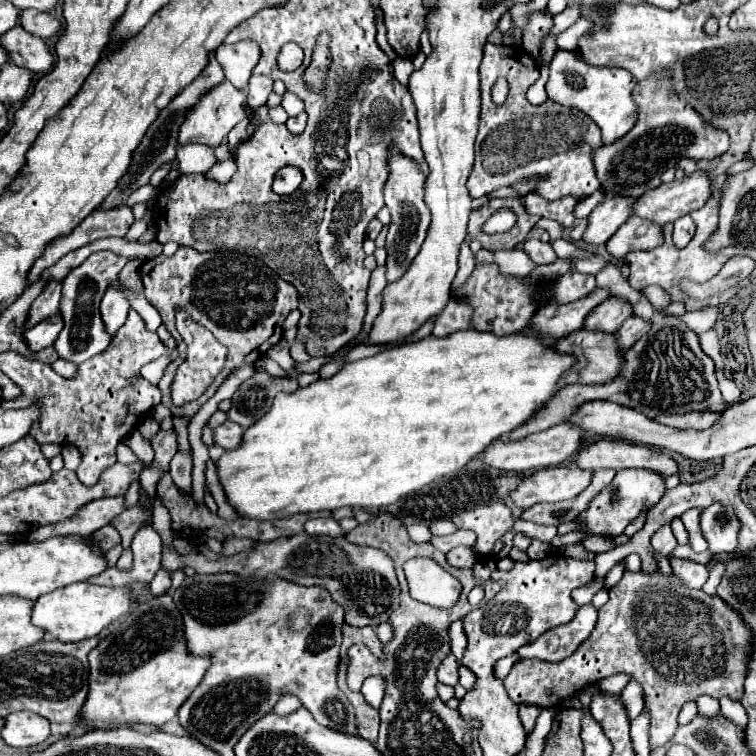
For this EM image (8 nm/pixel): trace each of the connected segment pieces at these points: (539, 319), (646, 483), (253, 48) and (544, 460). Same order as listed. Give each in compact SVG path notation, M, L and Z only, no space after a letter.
M596 287L590 295L586 295L584 299L572 301L572 303L550 303L544 305L534 317L532 317L532 325L540 331L540 333L548 333L552 337L564 337L572 331L578 331L584 327L584 319L586 315L602 301L606 301L610 297L610 291L606 291L604 287Z
M622 469L616 473L614 481L604 487L592 501L578 519L574 519L580 525L580 531L590 531L590 533L608 533L608 535L620 535L630 521L634 521L640 513L648 513L658 499L662 499L666 487L664 487L664 477L658 475L656 471L646 471L646 469Z
M238 41L232 45L222 43L216 51L216 57L218 57L218 63L222 63L226 79L234 87L246 89L252 69L260 59L260 49L254 41Z
M562 423L556 427L550 427L542 433L528 435L520 441L502 441L498 439L484 451L484 461L490 467L502 469L502 471L528 471L528 469L544 469L550 465L560 465L566 459L570 459L582 445L582 427L572 423Z

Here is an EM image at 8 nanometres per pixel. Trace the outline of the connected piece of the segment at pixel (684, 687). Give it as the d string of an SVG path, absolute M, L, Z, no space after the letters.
M660 569L654 573L624 571L622 581L610 591L610 601L598 611L598 623L592 635L578 647L578 651L574 651L574 655L560 663L544 663L540 659L518 661L504 679L504 687L516 703L548 708L559 703L561 706L590 683L624 671L644 689L644 707L650 709L652 715L649 742L653 750L666 745L674 737L679 726L678 713L684 703L696 701L700 695L730 697L734 701L742 699L748 659L752 655L752 637L752 629L742 623L742 615L738 615L738 611L734 611L718 595L706 595L702 589L690 589L678 579L678 575L666 575Z

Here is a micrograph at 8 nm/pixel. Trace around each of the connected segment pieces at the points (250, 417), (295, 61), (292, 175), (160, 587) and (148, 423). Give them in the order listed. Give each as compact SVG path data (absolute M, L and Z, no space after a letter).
M258 371L244 381L238 391L232 395L232 409L228 419L240 423L244 429L252 427L266 411L270 411L276 393L292 393L298 389L298 381L290 377L272 377L264 371Z
M293 42L285 44L278 55L279 68L283 71L296 70L303 62L303 50Z
M286 165L286 167L278 169L278 173L274 175L274 193L290 195L298 189L300 181L302 181L302 171L298 167Z
M160 569L158 573L156 573L156 577L152 579L152 583L150 583L150 597L160 597L160 595L164 595L164 593L168 593L168 589L170 589L170 573L168 571L164 571L164 569Z
M148 415L148 417L142 421L142 425L140 425L140 433L142 433L144 439L146 439L146 437L156 437L158 431L160 431L160 425L152 419L152 415Z

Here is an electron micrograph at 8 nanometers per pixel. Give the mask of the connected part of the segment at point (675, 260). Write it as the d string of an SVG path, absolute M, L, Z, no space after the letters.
M714 189L712 193L714 193L714 199L710 199L702 209L690 213L696 224L696 231L686 249L680 251L672 243L672 223L666 223L666 227L664 227L664 245L654 247L654 249L648 249L648 251L632 251L632 253L626 255L626 263L630 267L628 281L630 281L630 285L634 289L644 289L644 287L656 283L656 285L664 287L670 293L672 301L682 301L688 311L692 311L692 309L704 309L708 305L720 305L722 303L722 301L718 301L718 297L710 297L706 301L694 301L694 299L686 297L686 293L682 293L682 289L680 289L680 281L682 279L690 279L694 283L706 283L708 279L712 279L722 269L722 265L732 255L738 253L738 247L724 247L724 249L714 251L714 253L704 247L706 241L710 239L710 235L714 235L714 231L718 229L718 201L722 197L722 191L716 191Z

